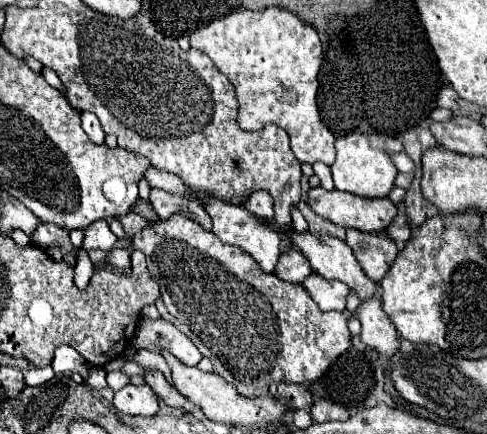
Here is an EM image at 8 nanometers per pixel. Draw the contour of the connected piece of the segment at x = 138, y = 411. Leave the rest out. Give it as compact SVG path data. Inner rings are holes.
M126 384L114 394L114 408L120 414L132 416L154 416L158 412L158 396L148 384L132 386Z

